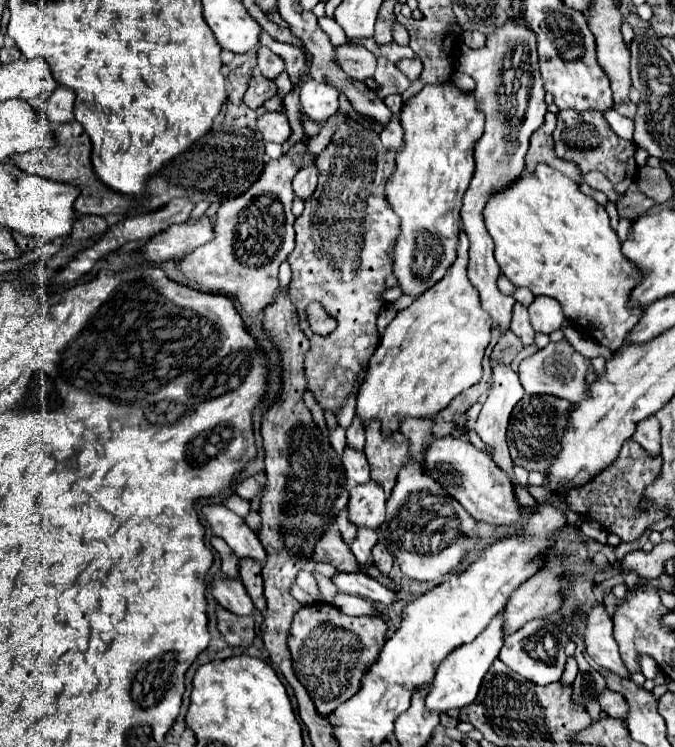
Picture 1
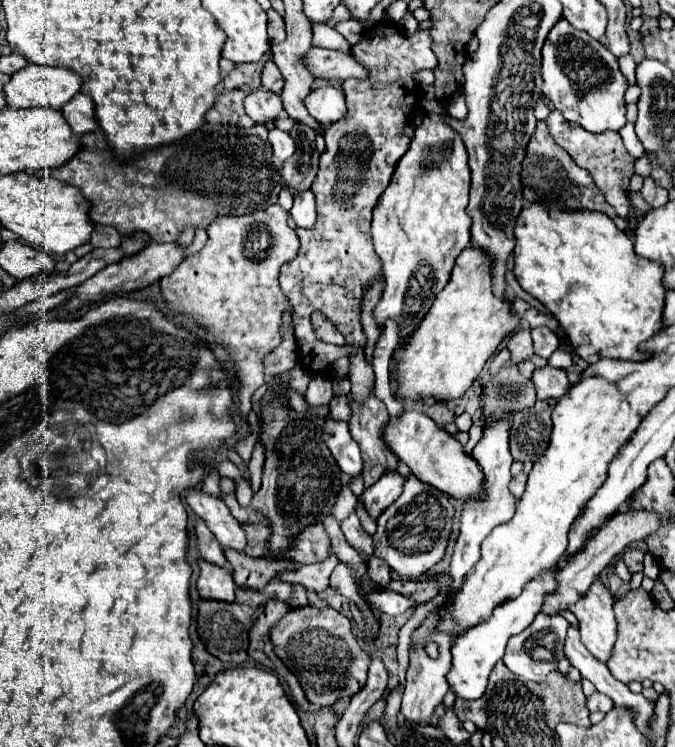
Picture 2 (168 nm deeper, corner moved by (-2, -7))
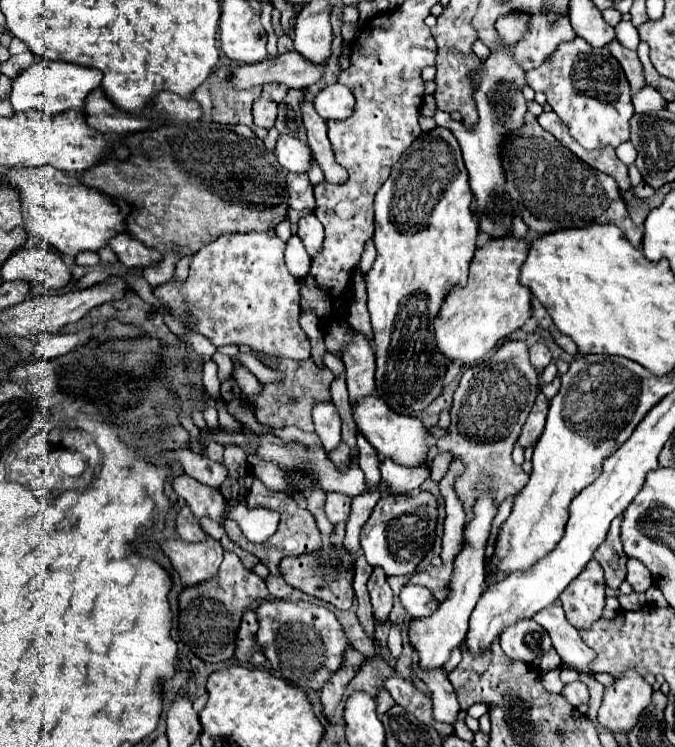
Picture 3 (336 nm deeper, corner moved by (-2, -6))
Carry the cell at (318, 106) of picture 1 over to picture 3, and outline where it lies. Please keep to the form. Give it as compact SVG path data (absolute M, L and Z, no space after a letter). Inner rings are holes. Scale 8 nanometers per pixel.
M335 83L329 85L325 89L321 89L313 101L315 111L325 119L345 119L353 113L353 105L355 105L355 97L349 91L349 87Z

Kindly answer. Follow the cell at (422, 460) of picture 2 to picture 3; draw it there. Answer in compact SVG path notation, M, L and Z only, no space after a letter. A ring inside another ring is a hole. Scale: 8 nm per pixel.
M369 397L369 399L361 399L353 411L353 419L359 427L359 431L367 437L367 441L383 455L389 459L395 459L395 463L403 465L403 467L421 467L421 465L431 465L433 459L433 451L429 445L425 445L427 433L429 429L421 423L421 419L413 417L413 415L397 415L395 411L391 411L391 407L377 399L377 397Z

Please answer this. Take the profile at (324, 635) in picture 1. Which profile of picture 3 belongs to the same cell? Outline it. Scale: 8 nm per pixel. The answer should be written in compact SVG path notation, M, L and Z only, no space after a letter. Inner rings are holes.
M265 601L257 607L259 615L259 631L257 631L257 641L265 649L265 657L269 659L271 669L287 679L289 683L301 687L301 689L313 689L319 691L331 677L333 671L341 669L341 663L345 663L345 651L347 651L347 637L345 629L335 617L335 613L323 605L315 603L305 603L305 601Z

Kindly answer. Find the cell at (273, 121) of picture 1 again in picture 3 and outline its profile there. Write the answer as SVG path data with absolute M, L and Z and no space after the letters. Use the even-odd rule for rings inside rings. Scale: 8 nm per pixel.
M279 135L277 147L275 147L277 161L281 167L285 167L291 173L307 173L309 171L309 161L311 161L311 151L307 143L289 137L289 135Z

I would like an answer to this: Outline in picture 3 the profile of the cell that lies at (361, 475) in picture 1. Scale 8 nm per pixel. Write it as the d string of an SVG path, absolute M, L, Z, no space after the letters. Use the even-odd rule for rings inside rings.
M319 403L313 409L315 433L319 435L323 449L329 453L341 443L341 417L333 403Z

